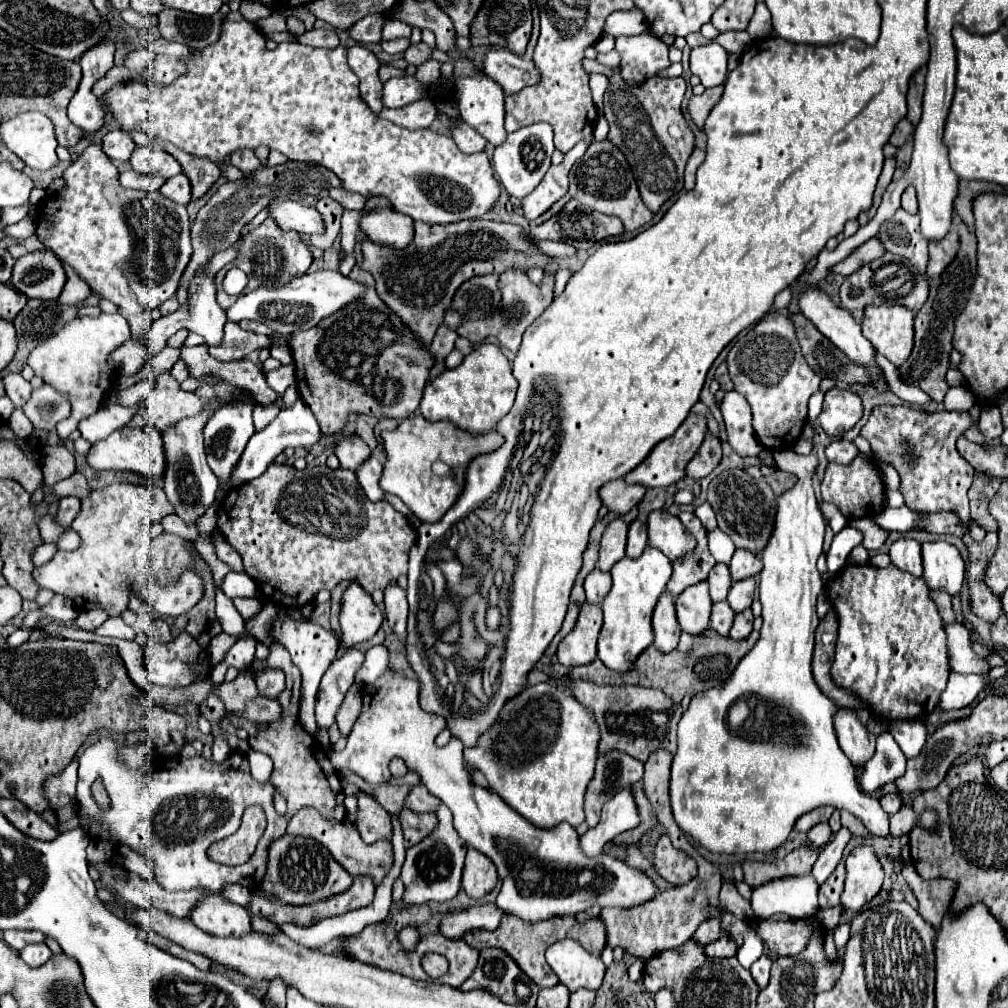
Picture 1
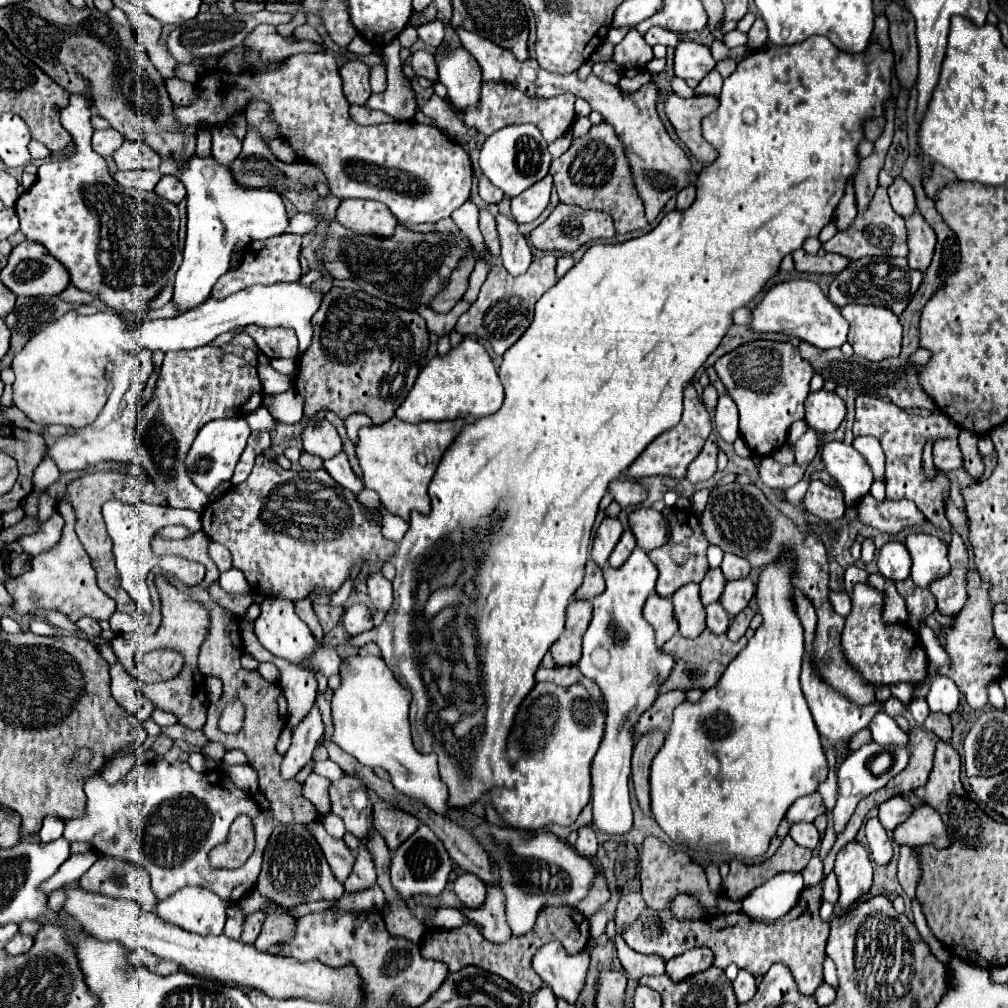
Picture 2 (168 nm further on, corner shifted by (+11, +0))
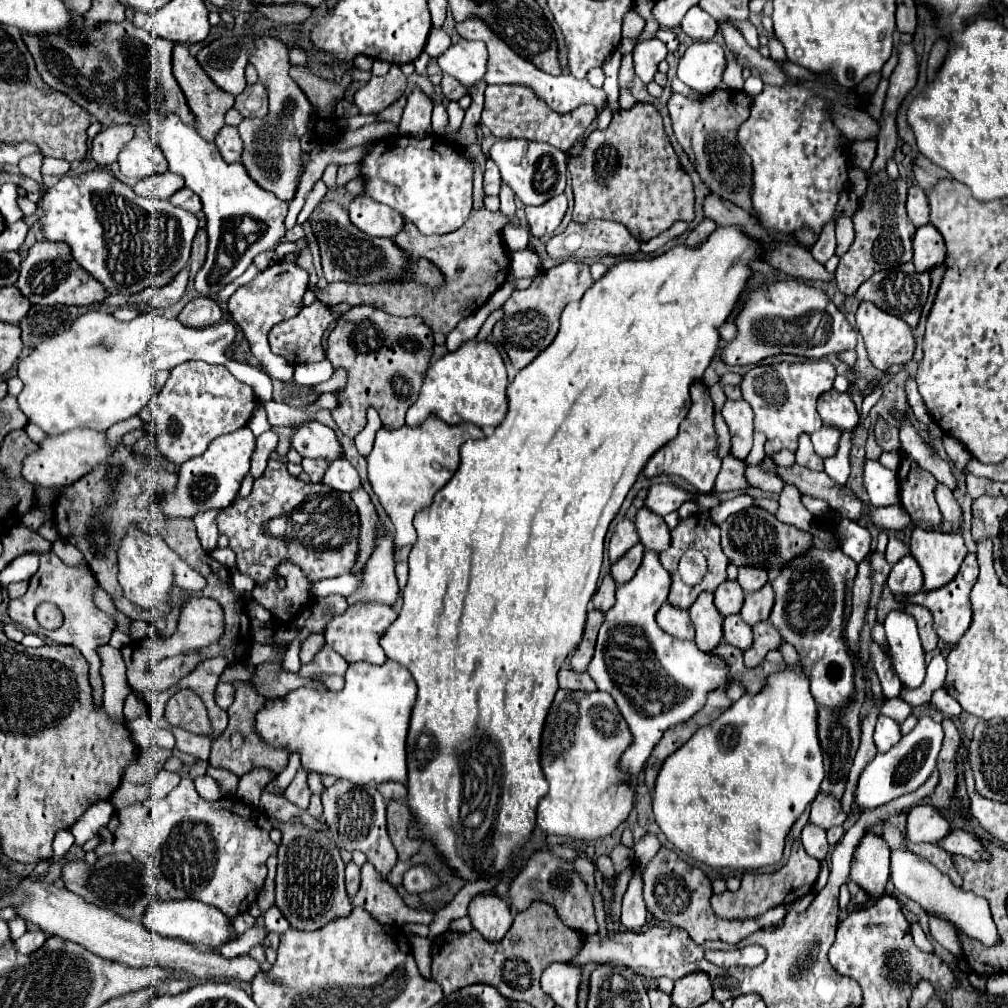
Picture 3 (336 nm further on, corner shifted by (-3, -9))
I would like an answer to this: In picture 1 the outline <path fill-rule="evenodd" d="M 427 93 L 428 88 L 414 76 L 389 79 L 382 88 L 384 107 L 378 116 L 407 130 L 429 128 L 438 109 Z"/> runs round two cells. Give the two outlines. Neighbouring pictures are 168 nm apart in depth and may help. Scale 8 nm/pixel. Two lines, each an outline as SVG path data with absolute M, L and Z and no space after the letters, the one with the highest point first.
M406 75L389 79L384 83L382 101L385 108L397 109L428 97L427 93L428 88L419 80Z
M430 97L406 104L402 108L390 109L383 107L379 117L390 120L393 124L407 128L407 130L421 130L429 128L437 117L436 103Z

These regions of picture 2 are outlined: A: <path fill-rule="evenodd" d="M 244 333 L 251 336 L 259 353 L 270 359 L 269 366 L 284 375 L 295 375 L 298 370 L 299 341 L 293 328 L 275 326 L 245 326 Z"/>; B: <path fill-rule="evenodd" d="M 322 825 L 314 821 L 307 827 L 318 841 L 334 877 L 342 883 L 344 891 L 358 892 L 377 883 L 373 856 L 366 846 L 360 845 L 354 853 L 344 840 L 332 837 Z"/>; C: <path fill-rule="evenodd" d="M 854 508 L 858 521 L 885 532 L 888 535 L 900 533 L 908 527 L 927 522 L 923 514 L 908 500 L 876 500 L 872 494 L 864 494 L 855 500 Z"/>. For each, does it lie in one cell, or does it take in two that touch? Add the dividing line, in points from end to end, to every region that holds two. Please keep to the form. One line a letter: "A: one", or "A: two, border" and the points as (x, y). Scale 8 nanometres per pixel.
A: two, border (297, 358), (294, 356), (273, 357), (270, 359)
B: two, border (355, 853), (353, 864), (343, 885)
C: one

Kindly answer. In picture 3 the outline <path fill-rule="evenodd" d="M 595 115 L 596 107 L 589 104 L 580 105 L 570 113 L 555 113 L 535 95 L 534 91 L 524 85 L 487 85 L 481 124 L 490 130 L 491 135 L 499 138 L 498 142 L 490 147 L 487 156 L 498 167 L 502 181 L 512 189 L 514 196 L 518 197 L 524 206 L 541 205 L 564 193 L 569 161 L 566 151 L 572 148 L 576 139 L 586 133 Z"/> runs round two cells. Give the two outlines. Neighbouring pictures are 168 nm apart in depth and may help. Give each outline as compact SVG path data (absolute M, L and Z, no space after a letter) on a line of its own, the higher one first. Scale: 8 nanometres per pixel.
M487 85L485 87L481 124L499 140L524 138L532 141L542 141L566 153L572 148L576 139L586 133L586 129L595 119L595 115L597 115L596 107L589 104L580 105L570 113L555 113L535 95L534 91L524 85Z
M524 138L502 139L490 147L487 156L498 167L502 181L524 206L541 205L564 193L569 157L549 143Z

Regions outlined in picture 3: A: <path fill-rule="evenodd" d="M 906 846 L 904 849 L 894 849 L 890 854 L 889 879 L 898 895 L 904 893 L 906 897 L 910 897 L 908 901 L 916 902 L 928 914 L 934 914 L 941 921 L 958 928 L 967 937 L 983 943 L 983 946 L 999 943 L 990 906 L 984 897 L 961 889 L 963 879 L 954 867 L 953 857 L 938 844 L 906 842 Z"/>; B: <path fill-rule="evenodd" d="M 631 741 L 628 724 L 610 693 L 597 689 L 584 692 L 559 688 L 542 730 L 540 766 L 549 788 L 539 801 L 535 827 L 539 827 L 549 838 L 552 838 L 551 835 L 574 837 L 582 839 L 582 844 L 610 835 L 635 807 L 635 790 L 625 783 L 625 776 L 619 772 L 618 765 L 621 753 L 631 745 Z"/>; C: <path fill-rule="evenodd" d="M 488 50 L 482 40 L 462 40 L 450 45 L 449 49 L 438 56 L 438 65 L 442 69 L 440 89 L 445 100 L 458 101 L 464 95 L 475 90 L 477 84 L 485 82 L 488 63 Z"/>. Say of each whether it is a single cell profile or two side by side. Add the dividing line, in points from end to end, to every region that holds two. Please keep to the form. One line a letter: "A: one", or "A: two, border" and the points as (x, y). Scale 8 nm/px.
A: two, border (906, 847), (917, 856), (928, 860), (960, 888)
B: one
C: two, border (443, 73), (446, 72), (453, 76), (469, 91)

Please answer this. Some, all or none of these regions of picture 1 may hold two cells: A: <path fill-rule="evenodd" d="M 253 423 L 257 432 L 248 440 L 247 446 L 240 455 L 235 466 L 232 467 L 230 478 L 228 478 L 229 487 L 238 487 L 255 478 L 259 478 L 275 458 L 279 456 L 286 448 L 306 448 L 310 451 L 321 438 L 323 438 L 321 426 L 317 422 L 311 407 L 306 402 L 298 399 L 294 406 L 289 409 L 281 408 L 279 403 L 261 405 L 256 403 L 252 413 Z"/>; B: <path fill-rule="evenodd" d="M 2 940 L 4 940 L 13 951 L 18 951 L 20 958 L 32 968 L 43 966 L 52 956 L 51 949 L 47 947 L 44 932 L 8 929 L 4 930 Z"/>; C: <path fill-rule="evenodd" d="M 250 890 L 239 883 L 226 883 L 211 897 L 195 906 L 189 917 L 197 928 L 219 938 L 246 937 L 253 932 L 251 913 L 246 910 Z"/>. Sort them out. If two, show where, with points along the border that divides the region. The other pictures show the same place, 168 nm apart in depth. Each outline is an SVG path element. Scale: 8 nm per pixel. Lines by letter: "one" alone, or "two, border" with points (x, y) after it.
A: two, border (281, 408), (276, 416), (257, 432)
B: two, border (45, 943), (30, 943), (18, 951)
C: two, border (219, 895), (232, 901), (245, 907)

